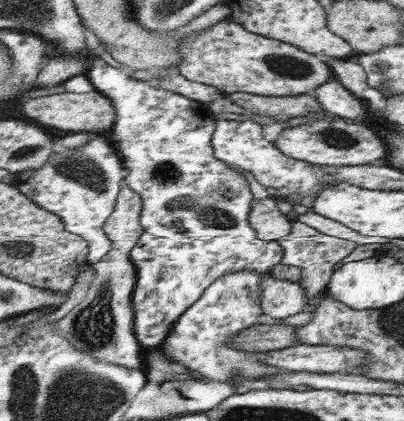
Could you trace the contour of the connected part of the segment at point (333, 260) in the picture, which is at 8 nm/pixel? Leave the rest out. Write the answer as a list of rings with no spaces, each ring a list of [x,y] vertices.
[[[299,221],[291,222],[290,234],[276,241],[282,248],[281,263],[300,268],[301,277],[298,286],[305,291],[307,297],[316,296],[325,289],[335,264],[339,264],[341,259],[356,247],[354,242],[321,234]]]

